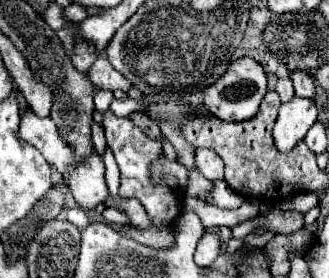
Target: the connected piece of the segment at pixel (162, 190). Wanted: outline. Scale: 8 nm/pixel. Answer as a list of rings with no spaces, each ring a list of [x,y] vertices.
[[[111,111],[105,113],[103,117],[103,129],[105,129],[105,137],[107,137],[107,145],[115,155],[115,161],[121,169],[121,187],[119,187],[119,197],[137,197],[149,219],[151,219],[151,227],[149,229],[141,229],[135,225],[129,225],[123,235],[127,235],[129,239],[153,247],[153,249],[171,249],[175,245],[175,235],[173,235],[173,223],[181,213],[181,191],[167,187],[165,183],[157,183],[153,179],[151,173],[151,161],[155,161],[161,153],[163,153],[163,143],[157,139],[147,137],[129,117],[115,117]]]

